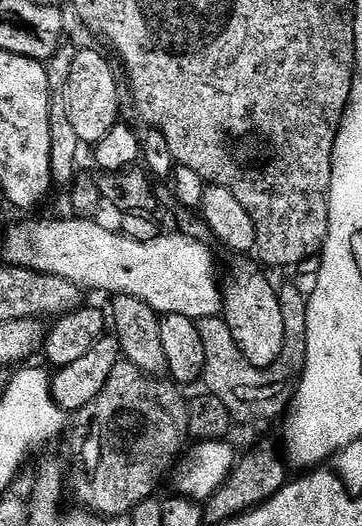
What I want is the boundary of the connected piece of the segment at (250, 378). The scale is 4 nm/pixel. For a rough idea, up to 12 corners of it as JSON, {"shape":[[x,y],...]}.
{"shape":[[279,292],[283,354],[256,368],[220,315],[197,321],[203,384],[234,421],[280,417],[307,362],[306,293]]}

